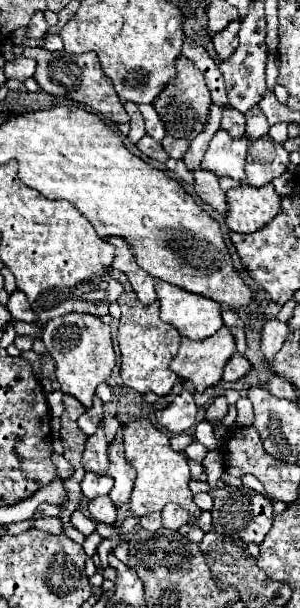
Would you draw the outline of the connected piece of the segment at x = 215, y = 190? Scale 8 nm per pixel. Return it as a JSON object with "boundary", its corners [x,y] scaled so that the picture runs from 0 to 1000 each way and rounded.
{"boundary":[[[670,278],[643,281],[643,291],[650,291],[650,314],[670,324],[670,331],[703,337],[737,354],[750,354],[757,350],[757,327],[730,308],[723,291],[697,288],[697,281],[670,281]]]}

